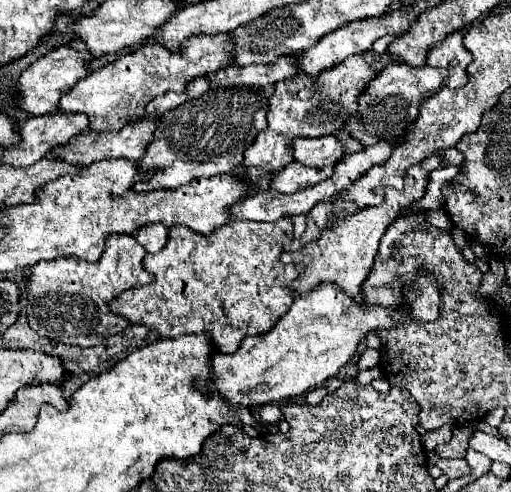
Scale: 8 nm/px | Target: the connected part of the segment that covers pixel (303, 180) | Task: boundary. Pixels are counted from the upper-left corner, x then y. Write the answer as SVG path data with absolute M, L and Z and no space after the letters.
M291 162L281 172L277 172L277 176L273 176L275 182L271 182L271 186L275 186L275 190L281 194L293 194L293 192L305 190L305 188L311 188L311 186L319 184L321 180L331 178L331 174L333 174L333 166L311 168L311 166Z

